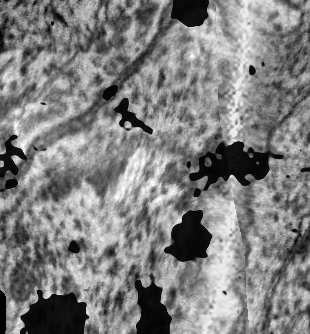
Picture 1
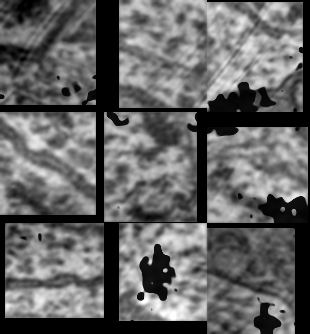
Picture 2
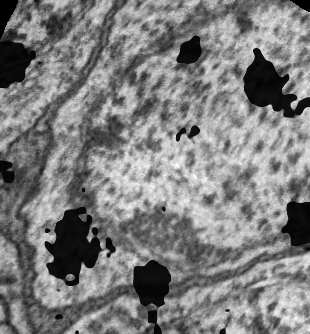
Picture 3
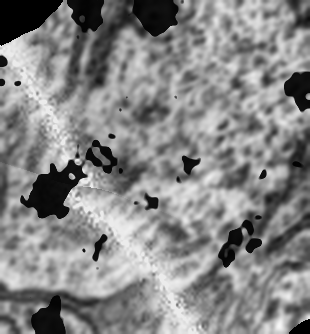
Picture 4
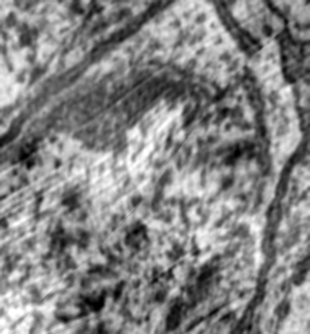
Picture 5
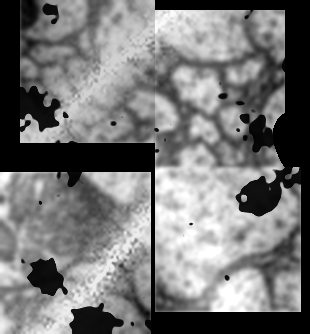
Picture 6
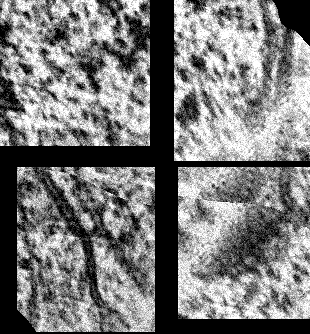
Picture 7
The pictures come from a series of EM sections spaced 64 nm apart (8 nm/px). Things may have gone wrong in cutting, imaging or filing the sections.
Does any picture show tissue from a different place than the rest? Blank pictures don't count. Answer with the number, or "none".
6

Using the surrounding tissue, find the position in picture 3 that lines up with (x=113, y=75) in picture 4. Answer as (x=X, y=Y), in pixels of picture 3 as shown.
(x=264, y=228)

